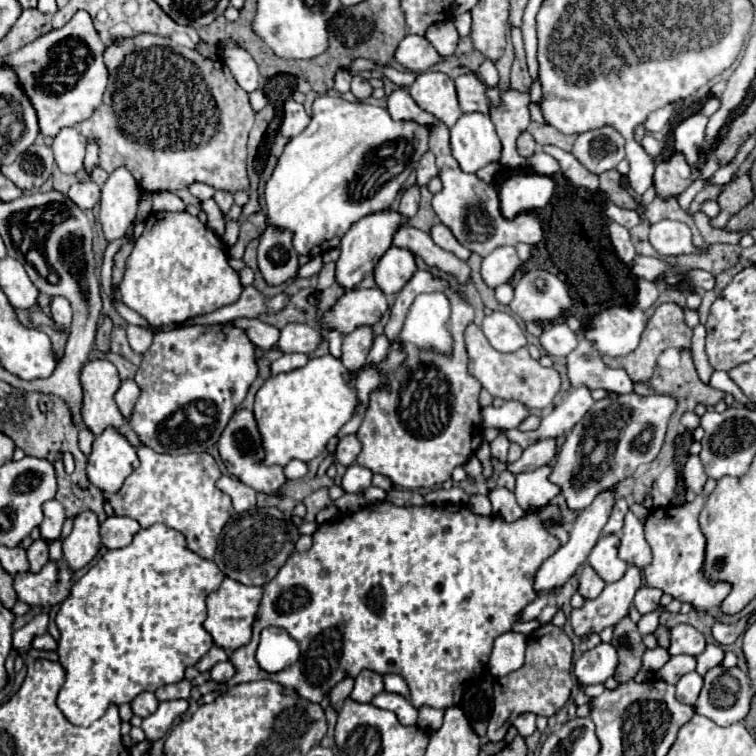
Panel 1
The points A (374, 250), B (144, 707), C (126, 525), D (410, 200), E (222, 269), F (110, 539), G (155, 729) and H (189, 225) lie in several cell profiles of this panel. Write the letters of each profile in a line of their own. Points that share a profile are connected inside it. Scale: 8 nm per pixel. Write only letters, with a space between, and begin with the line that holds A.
A
B
C F
D
E H
G

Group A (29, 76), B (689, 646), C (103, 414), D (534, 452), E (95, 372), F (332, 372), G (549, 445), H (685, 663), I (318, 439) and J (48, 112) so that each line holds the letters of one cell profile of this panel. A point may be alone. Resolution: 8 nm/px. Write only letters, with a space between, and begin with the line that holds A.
A J
B
C E
D G
F I
H

